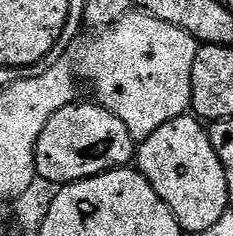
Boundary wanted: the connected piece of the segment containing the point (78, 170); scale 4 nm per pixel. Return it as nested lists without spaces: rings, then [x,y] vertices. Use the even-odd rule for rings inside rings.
[[[74,103],[63,107],[63,111],[55,111],[55,115],[47,119],[47,127],[43,127],[43,135],[39,135],[37,140],[37,176],[42,182],[50,181],[53,187],[91,179],[112,169],[123,169],[134,160],[135,142],[126,125],[99,104],[81,104]]]

